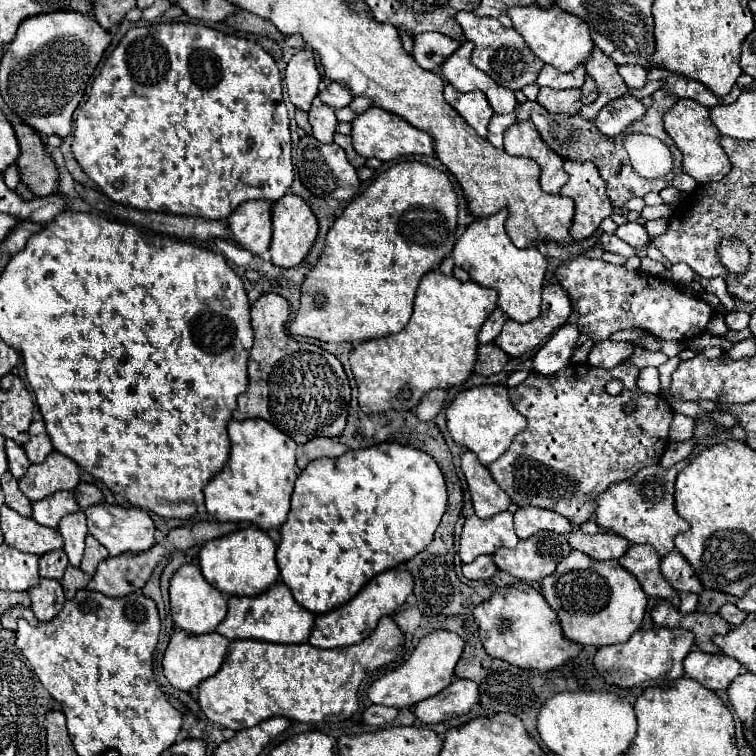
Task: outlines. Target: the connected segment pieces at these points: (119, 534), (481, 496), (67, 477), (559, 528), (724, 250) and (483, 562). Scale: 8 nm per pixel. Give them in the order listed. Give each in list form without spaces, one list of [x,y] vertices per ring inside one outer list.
[[[99,503],[83,511],[87,517],[87,527],[89,533],[105,545],[111,557],[127,553],[127,551],[147,551],[149,547],[155,545],[155,525],[153,519],[149,517],[147,511],[137,509],[137,507],[121,507],[121,505],[109,505],[109,503]]]
[[[465,451],[461,455],[461,469],[465,473],[475,515],[479,519],[493,517],[505,511],[511,503],[509,495],[493,481],[487,467],[483,467],[473,451]]]
[[[53,451],[43,463],[31,465],[19,481],[21,491],[31,501],[41,501],[55,491],[75,489],[79,483],[79,467],[59,451]]]
[[[521,507],[515,513],[515,533],[519,539],[529,539],[537,531],[557,531],[561,535],[569,533],[573,527],[571,523],[549,509],[537,509],[537,507]]]
[[[738,239],[723,240],[718,257],[730,275],[743,275],[749,267],[749,249]]]
[[[481,555],[473,563],[463,565],[463,575],[467,579],[491,579],[495,573],[497,573],[497,567],[489,555]]]

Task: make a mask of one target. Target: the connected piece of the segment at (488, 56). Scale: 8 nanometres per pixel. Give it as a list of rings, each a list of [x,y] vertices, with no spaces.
[[[459,11],[455,19],[461,25],[465,39],[475,43],[475,51],[471,55],[473,65],[477,65],[483,73],[487,73],[497,85],[505,89],[523,89],[525,85],[537,81],[537,75],[545,63],[537,55],[533,55],[533,51],[527,47],[527,43],[515,29],[503,27],[493,17],[479,17],[475,13],[465,11]]]

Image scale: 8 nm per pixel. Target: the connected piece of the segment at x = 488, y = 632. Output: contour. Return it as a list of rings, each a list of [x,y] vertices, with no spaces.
[[[521,581],[511,587],[497,589],[487,601],[473,609],[473,617],[479,623],[479,637],[485,651],[491,657],[505,659],[521,669],[551,671],[577,657],[583,649],[581,645],[563,637],[557,613],[547,605],[545,597]]]

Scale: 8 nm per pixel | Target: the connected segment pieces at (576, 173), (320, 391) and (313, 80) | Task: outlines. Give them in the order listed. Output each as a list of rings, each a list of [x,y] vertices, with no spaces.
[[[565,161],[569,181],[563,185],[561,195],[575,201],[575,217],[571,225],[571,237],[581,241],[595,233],[599,223],[613,213],[613,205],[607,197],[607,183],[601,179],[593,163]]]
[[[263,293],[253,305],[251,305],[251,325],[255,331],[255,343],[249,355],[247,371],[249,371],[249,385],[247,391],[239,395],[237,409],[233,411],[233,419],[249,419],[249,417],[261,417],[281,429],[285,435],[289,435],[295,443],[303,445],[313,437],[337,437],[345,429],[347,421],[347,405],[351,397],[351,387],[347,381],[347,375],[339,363],[339,359],[327,351],[323,351],[317,345],[311,343],[299,343],[291,339],[285,333],[285,323],[289,321],[289,303],[275,295],[275,293]]]
[[[311,49],[297,51],[285,69],[285,85],[291,103],[297,109],[309,111],[311,101],[319,93],[319,81],[321,77],[315,65],[313,51]]]

